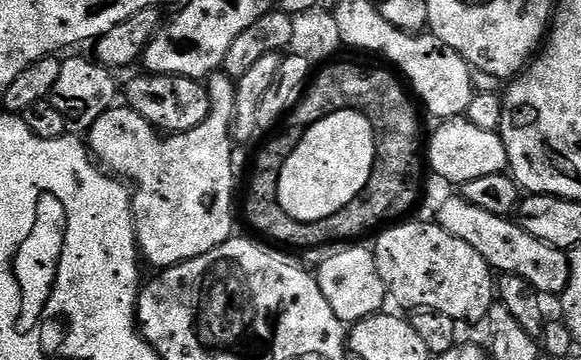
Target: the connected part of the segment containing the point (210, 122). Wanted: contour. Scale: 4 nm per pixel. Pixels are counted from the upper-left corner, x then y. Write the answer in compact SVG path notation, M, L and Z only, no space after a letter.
M224 72L209 75L207 79L211 112L199 128L191 128L186 134L170 134L162 142L153 142L144 150L133 146L133 122L135 115L128 105L117 104L103 112L99 120L87 132L87 145L96 161L108 173L131 184L133 223L137 229L139 253L146 263L156 268L177 266L192 258L203 256L219 248L227 239L234 237L233 230L233 149L231 133L233 113L237 99L234 79Z

